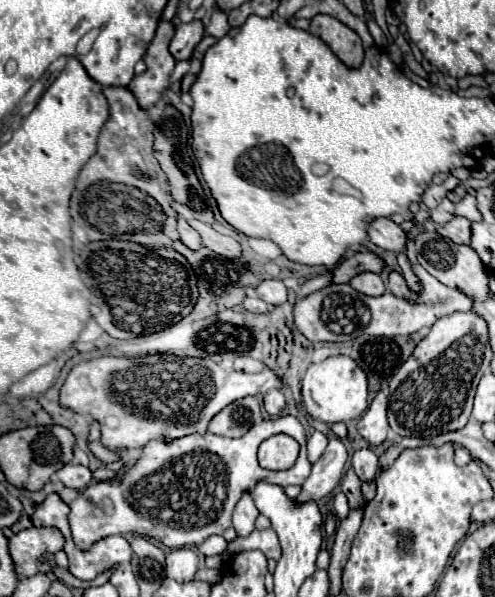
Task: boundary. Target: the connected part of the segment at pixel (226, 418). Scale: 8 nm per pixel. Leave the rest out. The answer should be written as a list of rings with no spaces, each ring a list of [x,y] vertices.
[[[249,395],[221,409],[209,421],[207,431],[215,435],[225,435],[225,437],[241,437],[259,419],[261,419],[261,403],[257,397]]]

